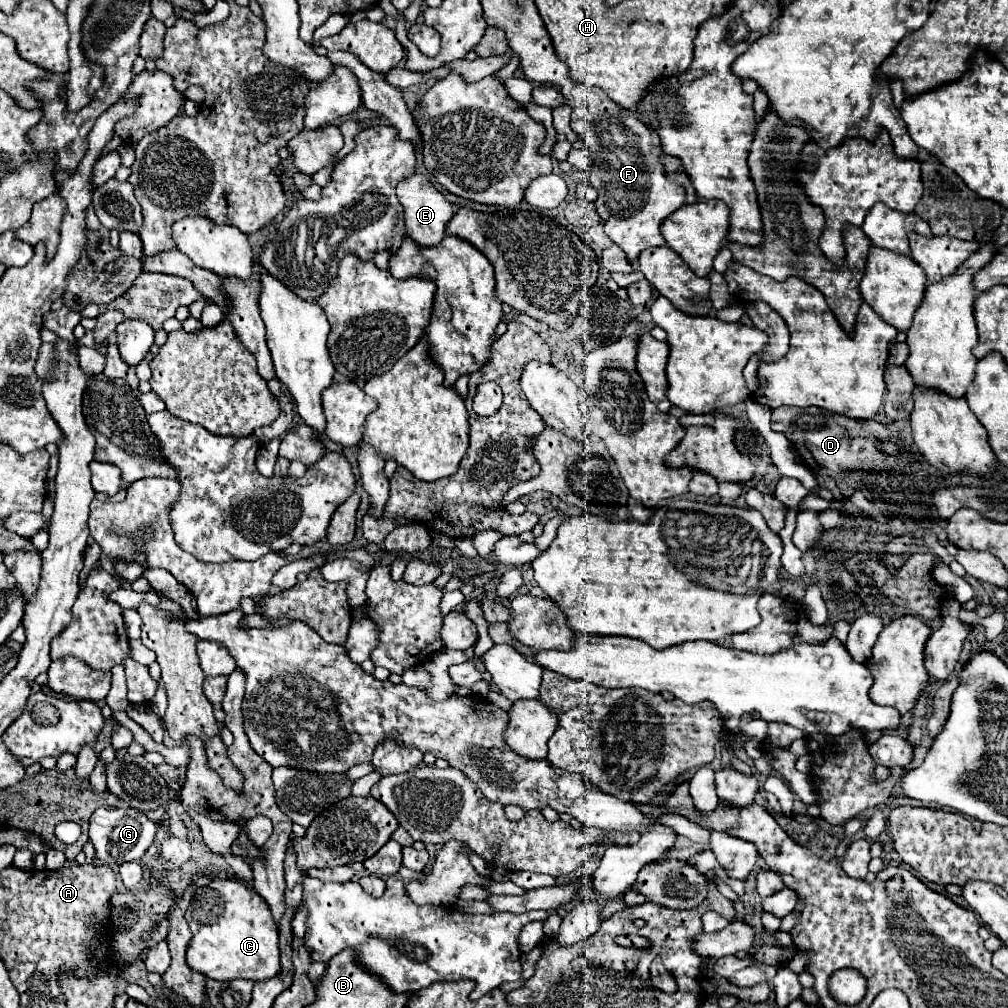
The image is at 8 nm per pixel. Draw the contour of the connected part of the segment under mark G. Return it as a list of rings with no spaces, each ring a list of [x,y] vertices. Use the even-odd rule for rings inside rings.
[[[99,807],[89,819],[89,841],[95,847],[95,857],[105,865],[121,865],[125,861],[137,861],[149,849],[155,837],[155,823],[145,813],[135,809]]]

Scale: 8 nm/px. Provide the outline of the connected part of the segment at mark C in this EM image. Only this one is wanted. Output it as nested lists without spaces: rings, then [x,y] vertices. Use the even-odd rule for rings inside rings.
[[[213,879],[193,893],[185,921],[193,933],[187,947],[187,965],[215,981],[251,979],[265,981],[281,971],[279,931],[267,903],[245,883],[235,879]]]

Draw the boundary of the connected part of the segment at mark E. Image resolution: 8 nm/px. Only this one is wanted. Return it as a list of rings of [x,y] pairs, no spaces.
[[[415,173],[407,181],[399,183],[397,195],[399,195],[399,201],[403,205],[405,235],[409,239],[413,239],[419,247],[435,247],[435,245],[439,245],[441,239],[445,237],[445,227],[447,227],[449,219],[453,217],[453,205],[449,201],[445,201],[443,193],[437,191],[427,177]]]

